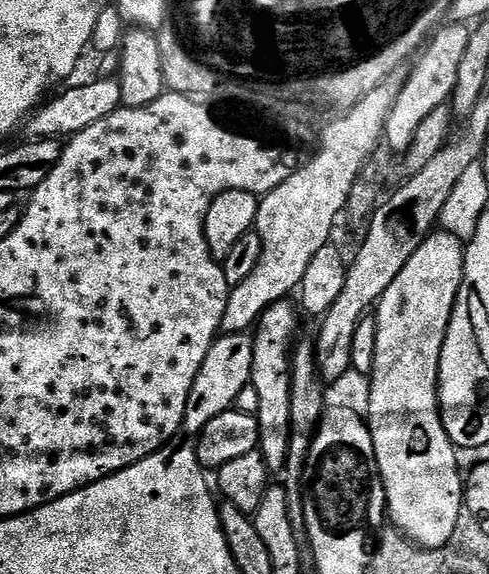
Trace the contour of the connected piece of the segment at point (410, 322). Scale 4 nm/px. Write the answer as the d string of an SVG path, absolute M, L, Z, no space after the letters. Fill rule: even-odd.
M434 230L423 241L423 245L419 245L419 249L415 249L415 253L411 253L411 261L407 261L407 265L403 265L403 269L399 269L399 277L395 277L395 281L391 281L391 286L387 288L387 293L383 293L383 297L375 305L377 340L375 341L375 365L373 366L373 374L369 376L370 409L367 414L367 422L369 432L371 433L371 441L375 445L375 457L379 465L379 473L385 486L388 518L396 530L402 531L406 539L413 540L419 547L450 546L454 542L452 540L453 534L456 533L457 526L461 523L461 515L463 519L463 471L457 468L457 455L459 455L459 451L458 448L453 446L453 442L449 440L449 434L445 431L445 423L441 419L439 380L441 377L441 350L443 349L443 341L449 328L451 313L457 300L457 294L461 288L464 268L465 247L463 246L462 240L447 234L443 230Z

